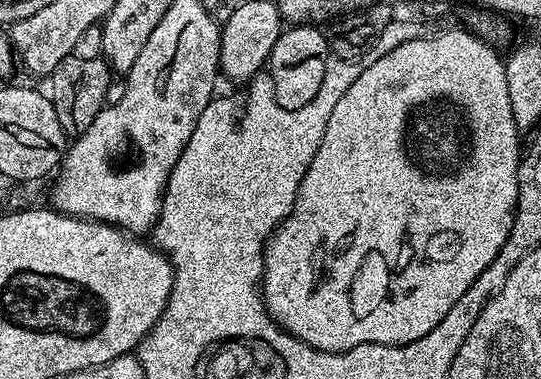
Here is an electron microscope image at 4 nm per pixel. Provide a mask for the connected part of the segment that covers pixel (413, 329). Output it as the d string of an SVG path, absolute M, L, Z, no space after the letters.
M449 28L444 36L432 40L408 40L408 44L400 44L400 48L392 48L392 52L374 58L370 60L370 63L366 62L363 65L360 76L356 76L352 88L348 88L348 92L344 92L344 96L340 96L336 108L332 108L332 116L328 116L328 128L324 128L324 140L320 140L320 148L316 148L316 156L312 156L312 164L308 164L308 168L304 172L304 180L298 185L298 198L294 201L294 209L266 240L262 251L262 299L266 301L266 311L270 313L270 319L281 330L287 330L289 334L296 336L301 342L312 348L339 354L345 350L356 348L360 344L403 346L420 340L420 336L428 336L428 332L432 332L432 328L436 328L436 324L440 324L440 320L444 320L444 316L448 316L452 304L456 304L456 300L460 300L460 296L464 296L464 292L468 292L468 288L472 288L472 280L476 280L476 276L480 276L480 272L484 272L484 268L488 268L488 264L492 264L492 260L496 260L500 248L504 248L504 240L508 240L508 232L512 232L514 212L518 209L518 167L520 165L518 138L520 138L520 132L516 128L516 120L512 120L512 103L508 97L506 63L503 55L501 53L498 55L489 41L479 38L469 29L463 29Z

